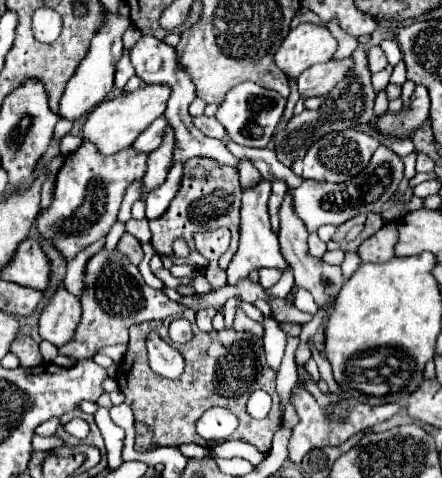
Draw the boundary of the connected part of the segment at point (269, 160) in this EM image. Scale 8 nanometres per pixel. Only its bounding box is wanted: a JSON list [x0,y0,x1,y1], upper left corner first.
[227,140,303,186]

